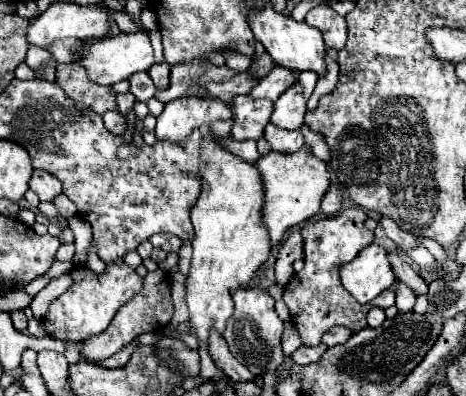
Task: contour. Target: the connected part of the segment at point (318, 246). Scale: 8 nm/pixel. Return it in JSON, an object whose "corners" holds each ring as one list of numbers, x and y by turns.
{"corners":[[346,209,338,217,306,223,300,231,304,237,304,255,306,255,304,263,306,265,300,273,296,273,290,279,290,283,284,289,282,301,288,305,290,319,294,321,294,327,300,333,302,345,306,345,306,347,318,345,322,335,334,325,346,325,356,333,356,331,368,327,366,313,372,307,388,309,394,305,394,297,396,297,394,291,384,291,370,303,362,305,342,287,342,281,340,281,340,267,344,263,352,261,362,251,362,247,366,247,374,241,374,231,368,231,364,227,366,219,368,219,366,211]]}

